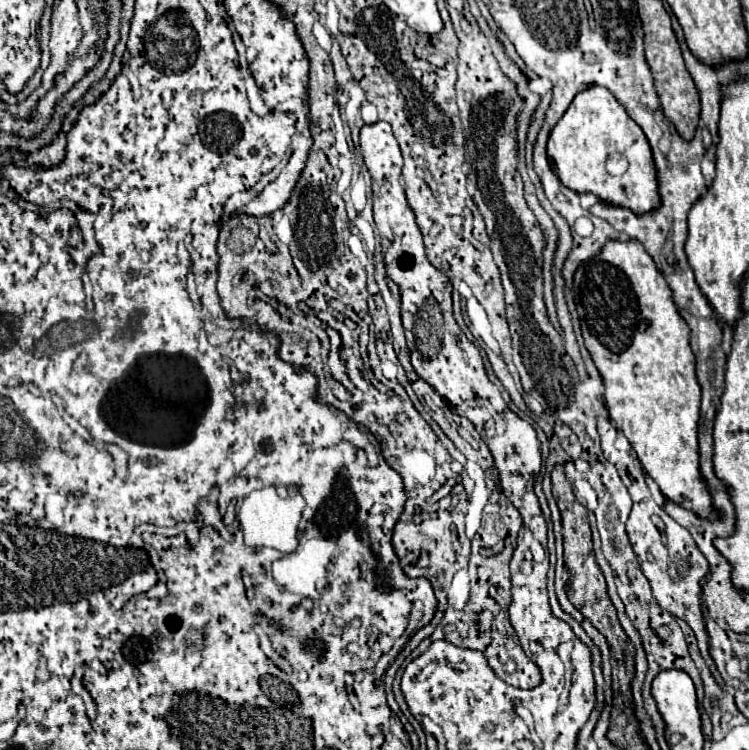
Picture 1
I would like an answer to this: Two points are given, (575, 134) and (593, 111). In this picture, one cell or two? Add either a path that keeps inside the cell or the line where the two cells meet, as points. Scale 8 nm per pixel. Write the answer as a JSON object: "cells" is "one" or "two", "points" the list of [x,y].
{"cells":"one","points":[[591,127]]}

